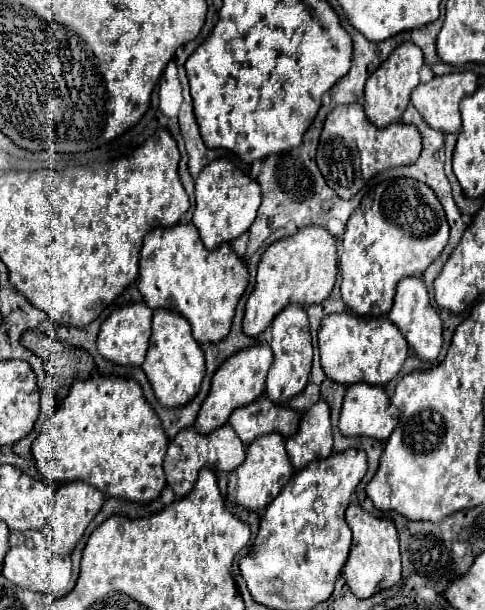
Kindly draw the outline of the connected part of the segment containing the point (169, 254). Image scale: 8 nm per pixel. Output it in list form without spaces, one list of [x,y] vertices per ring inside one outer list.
[[[192,223],[176,225],[170,229],[158,227],[152,233],[148,233],[144,239],[144,245],[140,251],[138,291],[142,293],[150,309],[168,309],[188,319],[194,339],[198,343],[216,343],[228,335],[236,305],[246,287],[248,287],[248,269],[242,263],[242,259],[232,251],[232,247],[224,243],[224,245],[218,245],[216,249],[206,249],[204,243],[200,241],[198,229]]]

